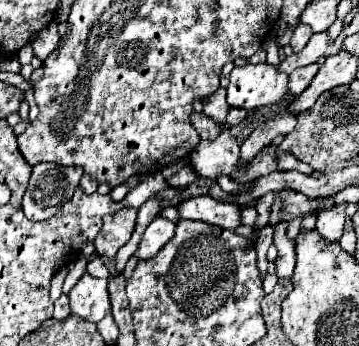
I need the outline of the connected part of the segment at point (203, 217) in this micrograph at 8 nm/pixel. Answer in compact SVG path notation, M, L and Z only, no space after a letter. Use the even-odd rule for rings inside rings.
M200 195L190 197L178 203L180 219L192 219L192 221L204 221L210 225L218 225L222 229L234 231L240 225L240 207L216 201L214 197Z

